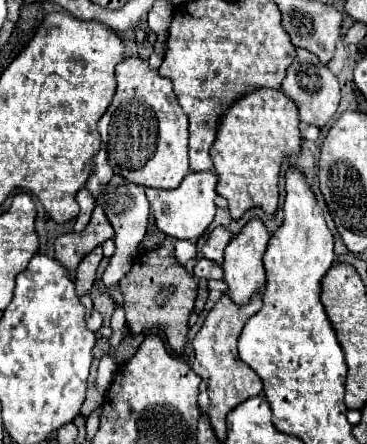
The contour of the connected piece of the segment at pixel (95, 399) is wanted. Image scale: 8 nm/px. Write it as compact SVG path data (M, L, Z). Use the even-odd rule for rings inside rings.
M98 360L92 362L92 368L90 368L90 378L88 378L88 390L86 390L86 400L84 400L84 406L80 410L82 416L90 416L102 402L102 396L98 394L96 390L96 370L98 370Z

